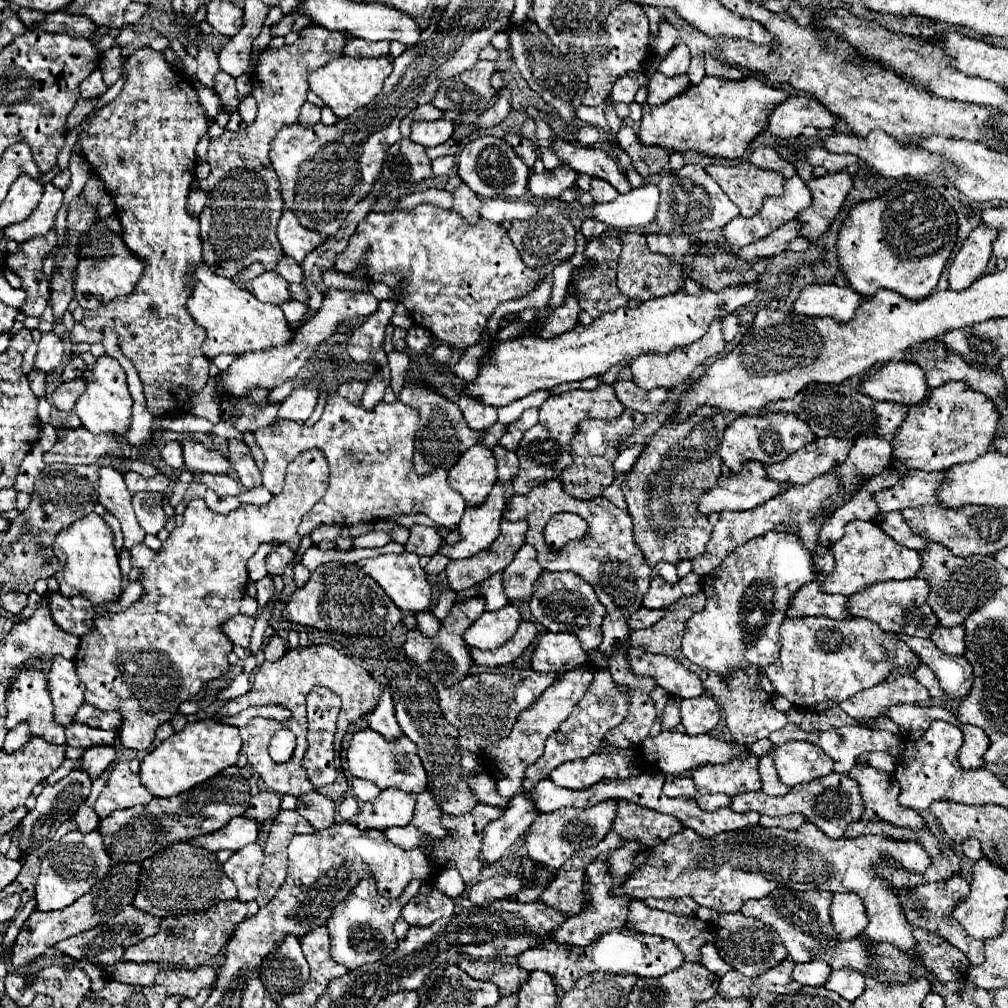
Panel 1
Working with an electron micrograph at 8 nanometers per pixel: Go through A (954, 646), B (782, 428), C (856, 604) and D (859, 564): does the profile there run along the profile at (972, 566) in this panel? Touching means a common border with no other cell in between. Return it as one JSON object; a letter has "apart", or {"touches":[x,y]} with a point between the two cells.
{"A":{"touches":[950,626]},"B":"apart","C":{"touches":[928,597]},"D":{"touches":[920,563]}}

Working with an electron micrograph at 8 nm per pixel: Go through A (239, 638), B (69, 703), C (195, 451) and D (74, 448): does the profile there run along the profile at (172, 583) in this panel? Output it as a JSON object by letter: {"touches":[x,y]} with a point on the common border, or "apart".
{"A":{"touches":[225,632]},"B":{"touches":[80,679]},"C":"apart","D":"apart"}

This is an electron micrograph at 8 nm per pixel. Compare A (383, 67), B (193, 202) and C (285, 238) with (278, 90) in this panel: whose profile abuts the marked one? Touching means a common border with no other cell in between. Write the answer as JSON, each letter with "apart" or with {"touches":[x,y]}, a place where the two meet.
{"A":{"touches":[317,68]},"B":{"touches":[204,204]},"C":{"touches":[276,231]}}

